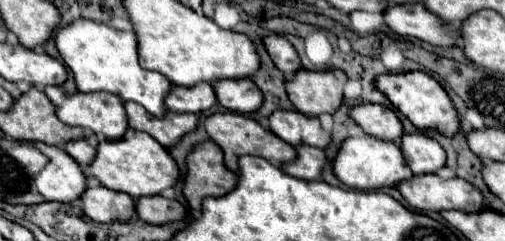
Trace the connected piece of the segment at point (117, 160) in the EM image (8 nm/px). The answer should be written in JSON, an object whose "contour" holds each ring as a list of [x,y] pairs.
{"contour":[[[128,128],[122,140],[100,140],[94,162],[82,166],[82,170],[86,176],[96,176],[106,188],[126,192],[132,198],[156,196],[162,190],[172,188],[180,178],[180,170],[172,154],[164,146],[156,144],[156,140],[152,140],[146,132],[136,132],[132,128]]]}

